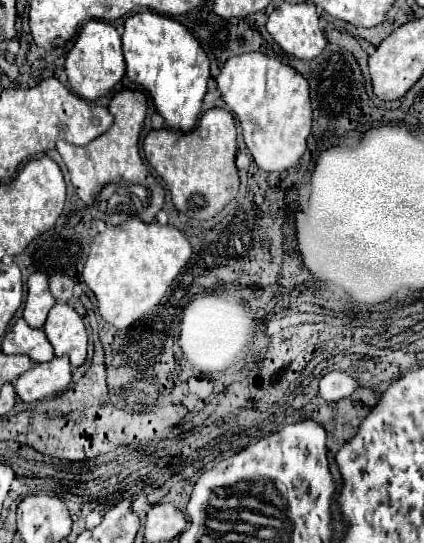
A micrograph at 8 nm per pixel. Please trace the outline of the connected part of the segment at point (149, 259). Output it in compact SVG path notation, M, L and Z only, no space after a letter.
M134 218L118 226L108 226L92 240L82 280L94 292L100 316L114 328L126 330L136 320L148 316L148 312L164 298L190 254L192 246L178 228L170 224L162 226L158 222L146 224Z

